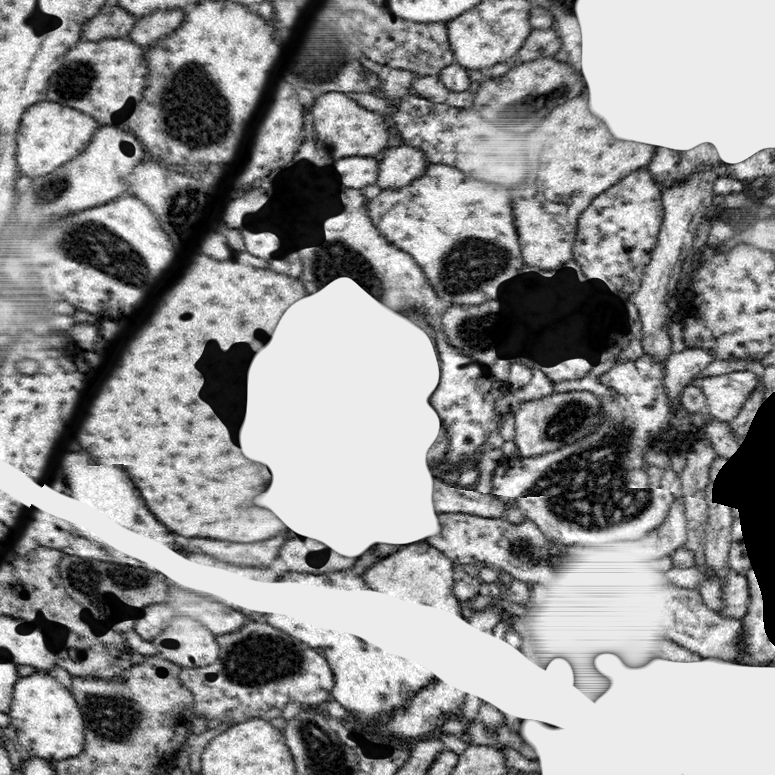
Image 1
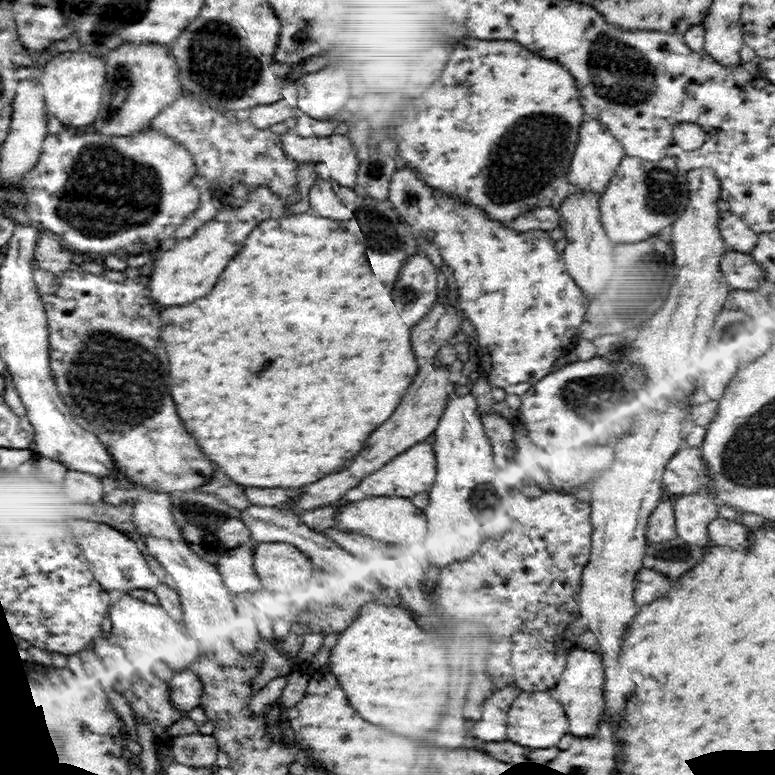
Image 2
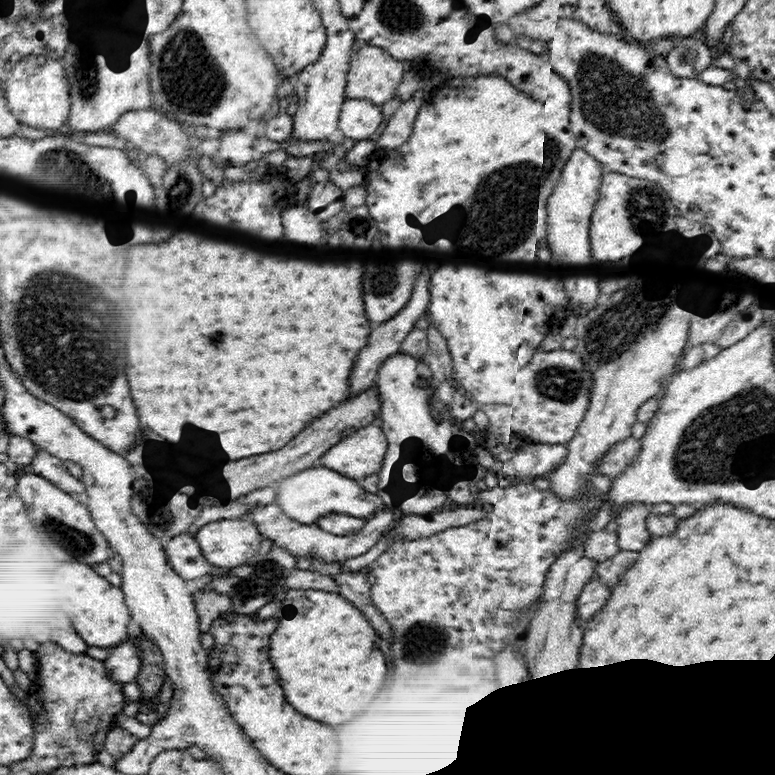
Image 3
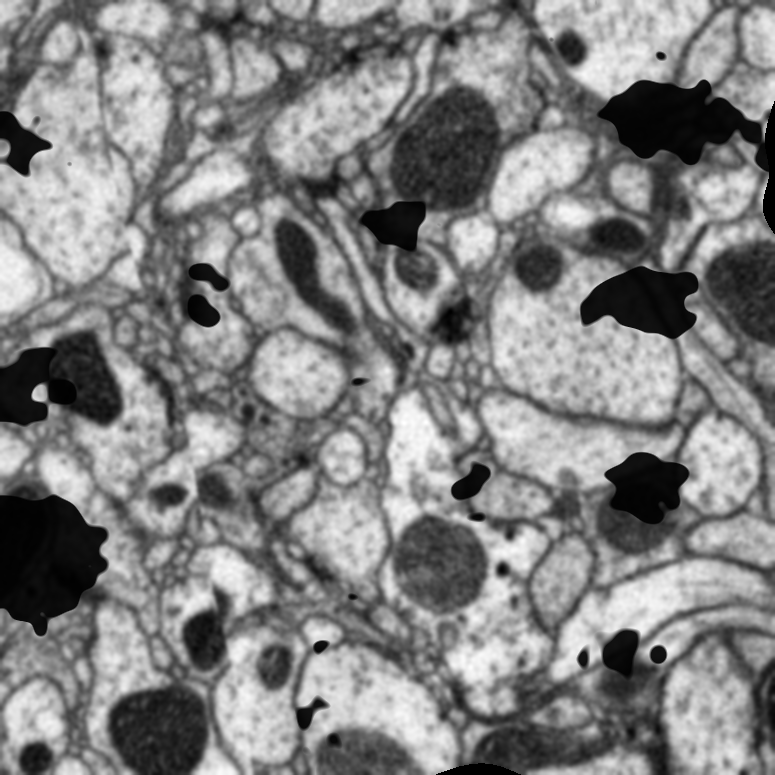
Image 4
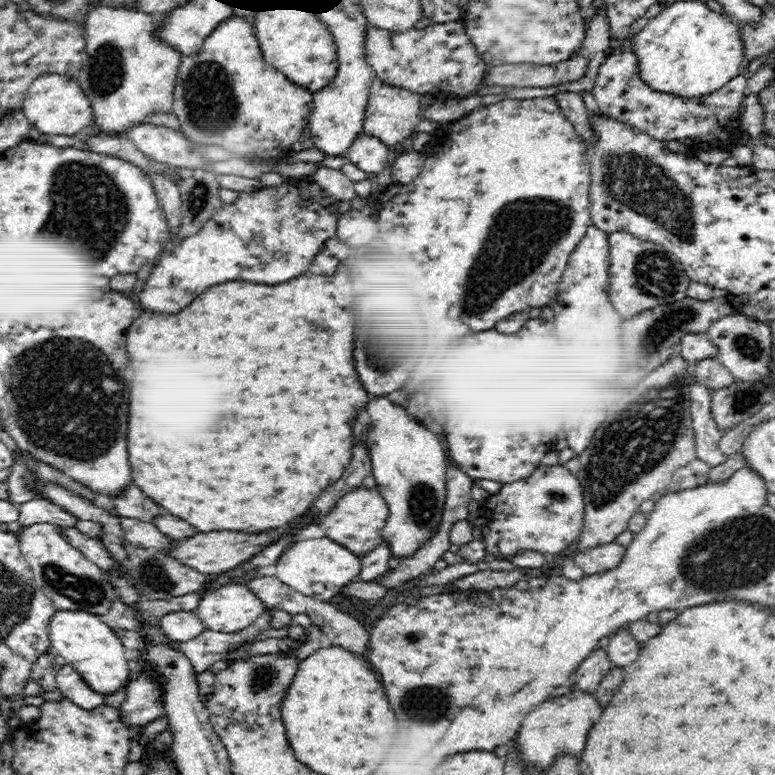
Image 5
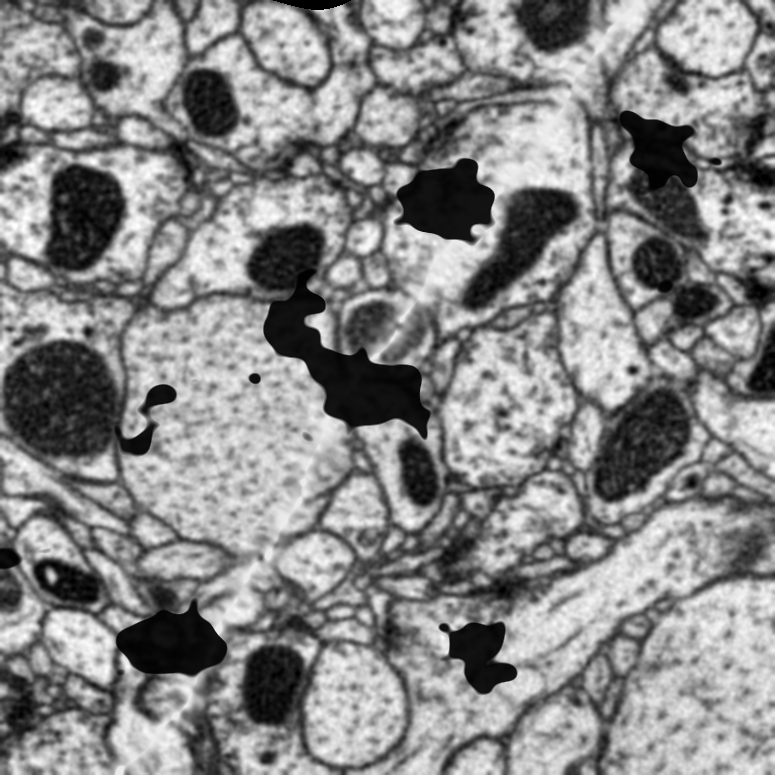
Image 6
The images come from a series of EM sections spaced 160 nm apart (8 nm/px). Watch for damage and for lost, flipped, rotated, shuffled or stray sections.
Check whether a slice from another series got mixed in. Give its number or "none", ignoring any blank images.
4

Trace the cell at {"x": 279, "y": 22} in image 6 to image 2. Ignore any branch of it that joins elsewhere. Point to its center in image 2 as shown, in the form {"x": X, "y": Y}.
{"x": 312, "y": 8}

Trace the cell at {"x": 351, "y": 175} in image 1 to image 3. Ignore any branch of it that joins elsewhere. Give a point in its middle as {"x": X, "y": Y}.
{"x": 359, "y": 119}

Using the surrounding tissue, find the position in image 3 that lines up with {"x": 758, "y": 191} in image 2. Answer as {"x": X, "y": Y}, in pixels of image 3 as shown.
{"x": 738, "y": 218}

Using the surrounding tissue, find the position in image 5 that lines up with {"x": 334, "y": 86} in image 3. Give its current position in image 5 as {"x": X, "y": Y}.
{"x": 350, "y": 119}

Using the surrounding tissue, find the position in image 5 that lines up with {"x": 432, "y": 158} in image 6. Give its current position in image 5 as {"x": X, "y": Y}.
{"x": 436, "y": 152}

